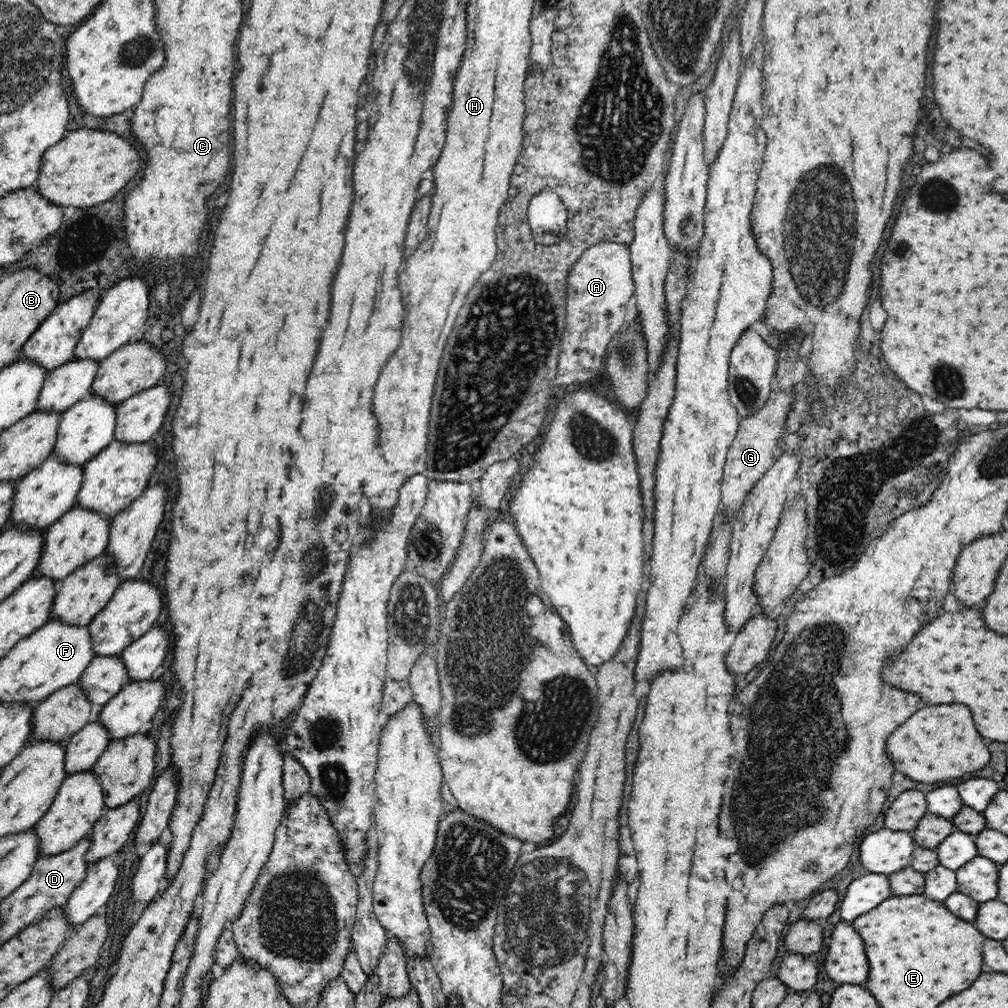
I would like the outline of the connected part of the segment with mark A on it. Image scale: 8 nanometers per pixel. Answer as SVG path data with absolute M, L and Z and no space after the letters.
M615 242L592 245L572 266L566 296L566 328L563 332L557 374L553 384L566 387L590 381L604 367L606 352L614 335L620 332L628 314L628 300L635 284L629 247Z

